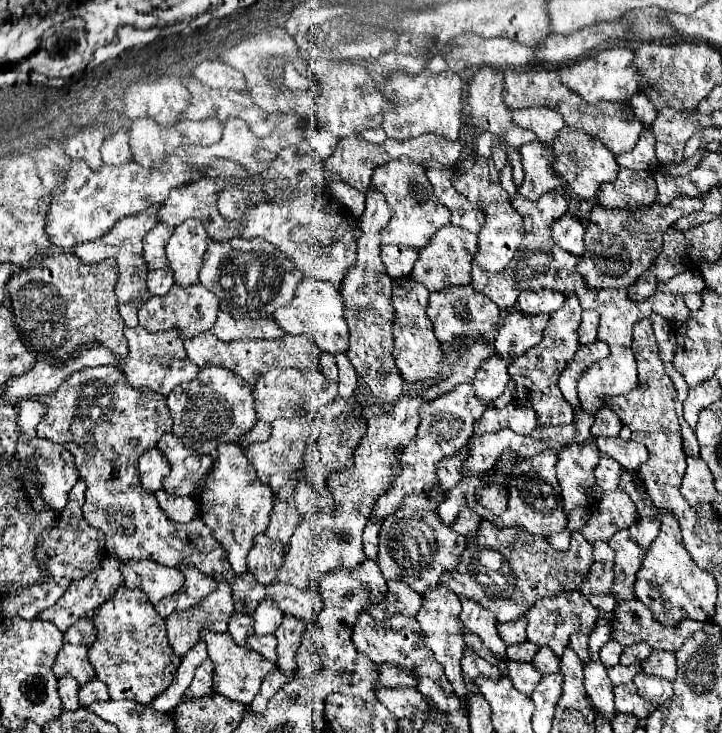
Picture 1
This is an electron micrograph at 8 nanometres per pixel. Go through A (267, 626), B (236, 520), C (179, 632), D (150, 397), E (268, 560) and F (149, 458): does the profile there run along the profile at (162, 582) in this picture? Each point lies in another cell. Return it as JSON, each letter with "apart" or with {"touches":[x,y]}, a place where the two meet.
{"A":"apart","B":"apart","C":"apart","D":{"touches":[152,560]},"E":"apart","F":"apart"}

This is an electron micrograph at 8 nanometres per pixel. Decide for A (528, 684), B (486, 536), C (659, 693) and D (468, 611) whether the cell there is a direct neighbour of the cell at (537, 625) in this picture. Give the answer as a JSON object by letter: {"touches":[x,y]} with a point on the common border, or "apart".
{"A":"apart","B":{"touches":[550,597]},"C":"apart","D":"apart"}

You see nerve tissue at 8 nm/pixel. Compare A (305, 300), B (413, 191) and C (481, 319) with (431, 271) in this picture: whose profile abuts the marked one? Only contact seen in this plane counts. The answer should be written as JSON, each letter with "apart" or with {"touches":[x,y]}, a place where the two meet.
{"A":"apart","B":{"touches":[432,235]},"C":{"touches":[449,286]}}

